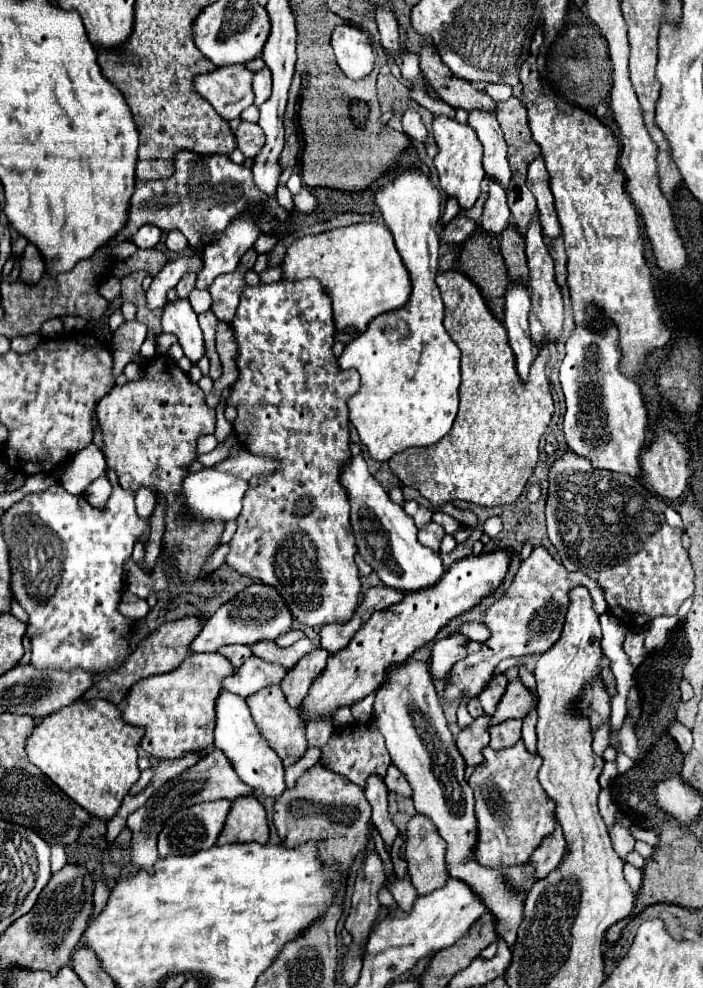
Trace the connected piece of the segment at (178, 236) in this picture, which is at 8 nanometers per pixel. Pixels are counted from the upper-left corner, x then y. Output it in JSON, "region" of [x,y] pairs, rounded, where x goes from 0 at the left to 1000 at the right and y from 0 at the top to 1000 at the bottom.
{"region":[[[242,234],[239,240],[236,240],[236,250],[239,250],[242,254],[262,254],[262,252],[267,250],[267,244],[265,244],[265,240],[262,240],[259,236]]]}

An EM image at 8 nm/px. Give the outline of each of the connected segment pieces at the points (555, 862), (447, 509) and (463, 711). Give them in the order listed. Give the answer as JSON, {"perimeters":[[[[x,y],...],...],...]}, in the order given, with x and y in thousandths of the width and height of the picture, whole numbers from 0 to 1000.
{"perimeters":[[[[791,833],[788,843],[782,843],[777,849],[771,849],[768,857],[757,863],[754,873],[762,876],[762,890],[777,888],[785,880],[791,880],[805,863],[805,849],[799,843],[799,837]]],[[[632,509],[632,511],[626,511],[626,513],[615,513],[615,517],[632,517],[632,519],[637,519],[637,521],[643,521],[643,523],[649,523],[657,531],[663,531],[663,533],[677,533],[680,531],[680,525],[677,525],[677,521],[671,519],[671,517],[660,517],[660,515],[651,515],[651,513],[646,513],[643,509]]],[[[659,707],[650,719],[650,733],[659,739],[666,736],[676,728],[666,722],[664,713],[669,707]]]]}

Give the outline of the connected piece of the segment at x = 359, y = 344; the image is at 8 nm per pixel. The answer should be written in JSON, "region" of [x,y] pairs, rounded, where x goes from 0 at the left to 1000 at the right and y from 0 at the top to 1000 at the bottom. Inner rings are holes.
{"region":[[[563,171],[563,175],[552,181],[546,189],[541,189],[532,197],[535,207],[543,214],[549,230],[558,234],[563,252],[583,276],[586,282],[586,299],[583,305],[558,317],[546,317],[535,321],[526,331],[492,349],[489,357],[481,361],[481,369],[486,373],[506,373],[512,378],[512,396],[495,406],[498,426],[506,432],[512,446],[523,452],[526,463],[535,467],[552,467],[558,461],[580,454],[580,452],[609,452],[623,448],[646,430],[651,410],[654,410],[654,365],[657,357],[651,349],[640,343],[637,335],[629,329],[632,323],[632,307],[620,288],[620,270],[623,270],[623,228],[626,228],[626,193],[615,185],[615,179],[600,175],[597,171]],[[575,325],[580,329],[580,339],[569,341],[566,327]]]}

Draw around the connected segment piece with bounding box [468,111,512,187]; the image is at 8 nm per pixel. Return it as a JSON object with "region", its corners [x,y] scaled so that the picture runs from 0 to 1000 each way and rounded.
{"region":[[[669,112],[666,124],[680,135],[680,141],[688,149],[688,173],[694,179],[708,181],[717,189],[723,187],[728,175],[720,161],[720,143],[714,131],[706,122],[703,112]]]}

